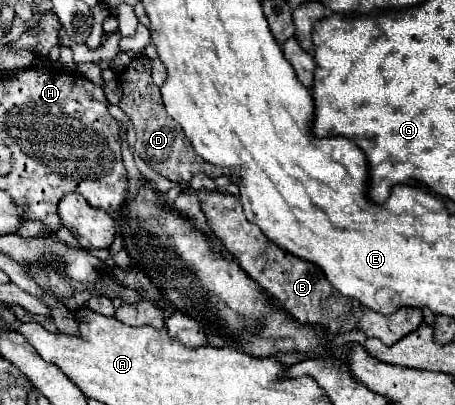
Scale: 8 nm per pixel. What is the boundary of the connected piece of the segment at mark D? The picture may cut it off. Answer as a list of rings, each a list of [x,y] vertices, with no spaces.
[[[140,56],[134,58],[124,72],[120,74],[120,88],[122,88],[122,100],[120,100],[120,108],[128,114],[128,118],[134,124],[136,130],[136,144],[134,144],[134,152],[146,160],[146,164],[156,170],[160,176],[168,178],[170,182],[176,184],[188,184],[190,178],[194,174],[206,174],[208,178],[218,178],[216,176],[216,166],[204,162],[192,148],[190,140],[184,136],[182,128],[166,114],[162,98],[160,98],[160,88],[152,82],[150,76],[150,58]]]

